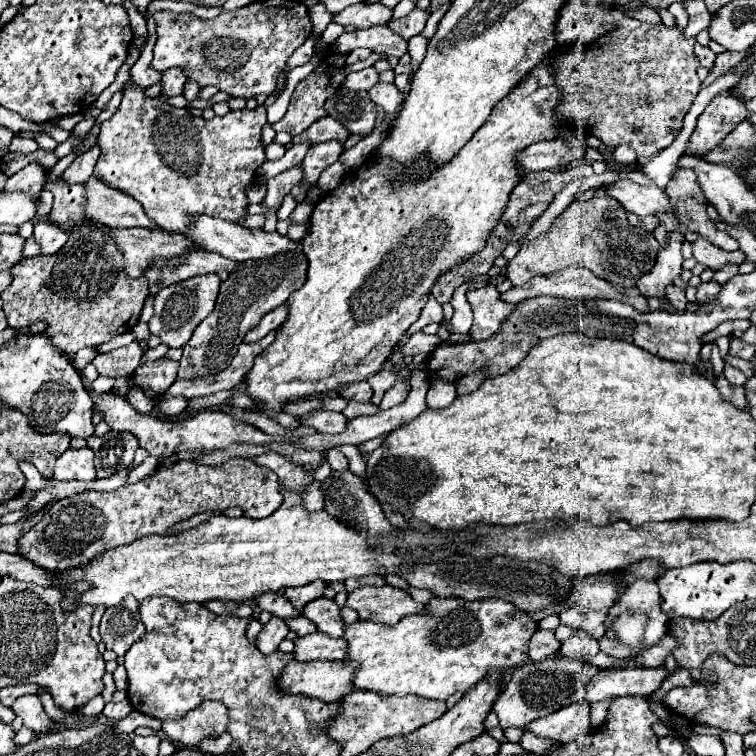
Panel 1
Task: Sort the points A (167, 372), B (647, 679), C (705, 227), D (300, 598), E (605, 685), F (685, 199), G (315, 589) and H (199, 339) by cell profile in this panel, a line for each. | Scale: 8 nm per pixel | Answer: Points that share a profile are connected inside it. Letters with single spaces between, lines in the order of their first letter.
A
B E
C F
D G
H

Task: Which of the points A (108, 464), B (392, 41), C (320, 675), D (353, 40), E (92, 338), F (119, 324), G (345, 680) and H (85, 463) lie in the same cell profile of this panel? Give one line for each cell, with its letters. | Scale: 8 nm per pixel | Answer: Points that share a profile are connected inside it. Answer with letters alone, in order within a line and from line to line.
A
B D
C G
E F
H

